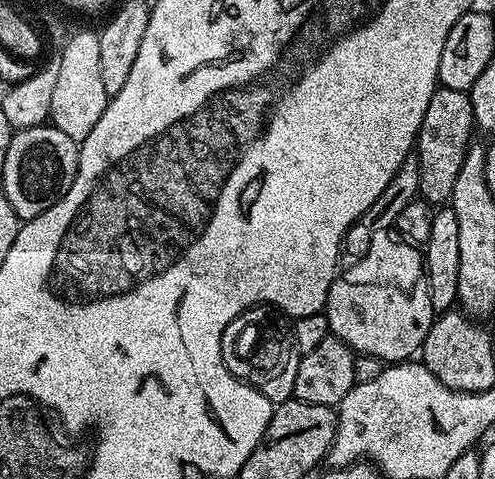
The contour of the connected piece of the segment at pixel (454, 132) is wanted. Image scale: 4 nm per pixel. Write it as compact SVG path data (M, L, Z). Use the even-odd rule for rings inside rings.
M436 87L433 96L430 97L417 143L418 197L432 207L439 208L450 203L453 184L461 172L461 162L465 160L467 147L473 142L471 134L475 132L474 123L471 97L466 91Z

